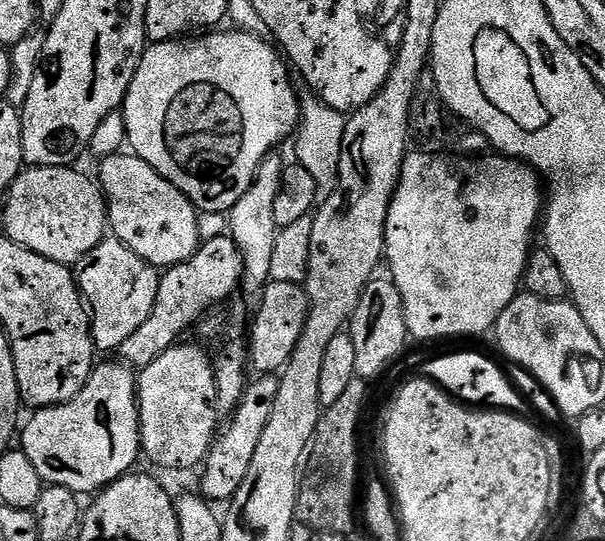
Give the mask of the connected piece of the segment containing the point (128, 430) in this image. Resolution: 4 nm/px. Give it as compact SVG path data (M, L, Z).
M115 361L116 363L104 363L93 370L92 376L88 379L88 384L83 387L78 394L70 401L66 401L57 407L41 407L33 410L32 420L25 422L22 427L22 434L19 436L19 446L26 453L26 457L30 457L30 461L34 464L34 469L38 469L38 473L43 477L45 484L54 487L65 487L70 489L76 496L87 497L95 496L97 493L109 487L114 481L118 481L123 475L129 474L133 470L132 467L136 463L136 458L141 458L142 448L140 446L140 405L138 402L138 375L131 366L125 365L123 362Z

